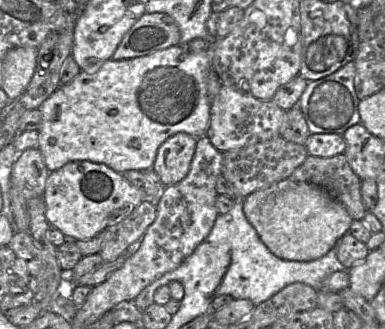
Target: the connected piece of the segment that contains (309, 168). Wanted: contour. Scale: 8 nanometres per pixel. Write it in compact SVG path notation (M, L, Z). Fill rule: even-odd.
M344 153L332 157L308 155L288 178L293 181L309 182L323 188L346 208L353 220L363 220L368 212L361 195L362 180L352 170Z

